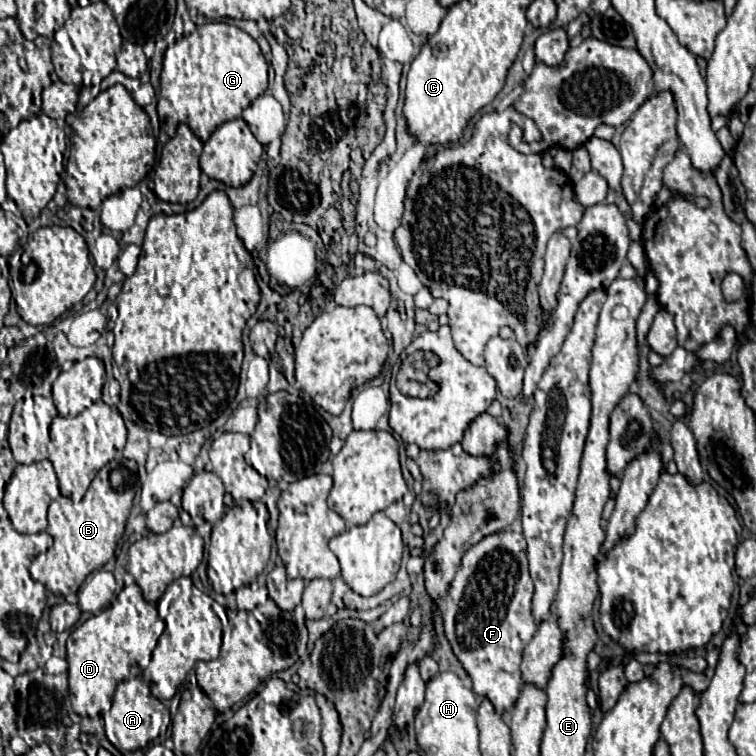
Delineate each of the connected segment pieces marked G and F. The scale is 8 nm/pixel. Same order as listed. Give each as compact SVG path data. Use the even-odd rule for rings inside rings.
M204 23L188 37L176 39L164 53L158 97L160 125L172 137L178 125L186 123L198 139L206 141L224 121L240 119L242 111L266 89L268 65L258 43L234 25Z
M502 531L472 545L456 571L446 595L444 631L446 637L472 677L476 695L488 695L496 711L506 713L520 695L520 655L524 643L536 633L530 601L534 585L528 573L526 541L518 531Z

